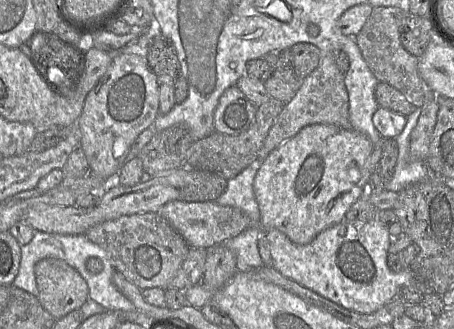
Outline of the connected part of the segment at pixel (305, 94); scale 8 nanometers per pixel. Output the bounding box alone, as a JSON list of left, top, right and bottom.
[257,53,351,160]

